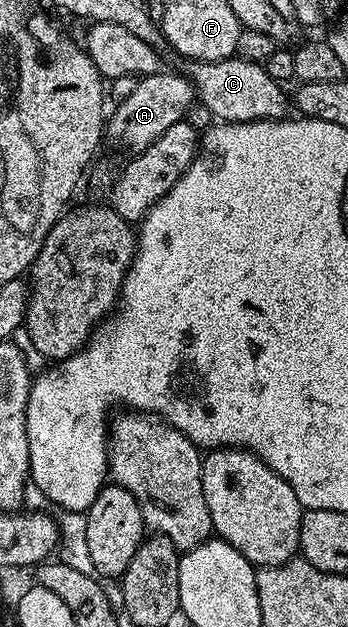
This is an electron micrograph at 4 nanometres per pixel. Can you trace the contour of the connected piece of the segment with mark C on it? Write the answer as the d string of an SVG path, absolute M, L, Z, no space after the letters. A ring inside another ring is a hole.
M231 58L220 62L195 60L185 66L185 75L194 85L197 99L210 110L213 119L221 123L242 124L244 121L281 120L287 115L287 93L286 96L282 93L283 85L279 81L268 78L262 64Z

